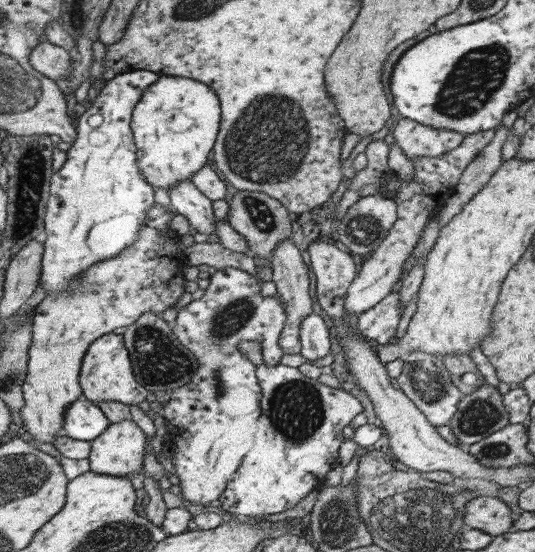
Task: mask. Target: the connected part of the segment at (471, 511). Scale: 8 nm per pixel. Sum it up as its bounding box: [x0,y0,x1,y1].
[463,495,513,535]

